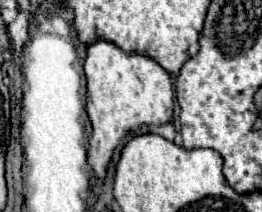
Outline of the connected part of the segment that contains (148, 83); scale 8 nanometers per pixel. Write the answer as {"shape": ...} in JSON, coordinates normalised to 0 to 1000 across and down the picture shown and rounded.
{"shape":[[[370,189],[332,226],[332,547],[355,594],[340,660],[340,774],[378,858],[401,849],[431,708],[477,642],[538,594],[637,585],[660,547],[660,415],[645,349],[576,274],[485,255],[408,189]]]}

